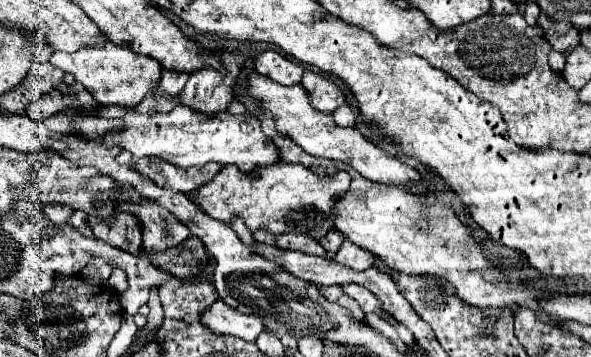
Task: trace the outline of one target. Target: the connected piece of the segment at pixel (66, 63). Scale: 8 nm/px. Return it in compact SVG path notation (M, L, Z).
M106 41L102 49L96 47L82 47L76 53L62 53L56 51L50 57L50 63L70 75L78 83L82 83L90 95L100 103L100 105L120 105L120 107L136 107L144 97L152 97L156 93L156 87L162 77L162 67L156 59L144 57L144 55L134 55L130 47L114 45Z

